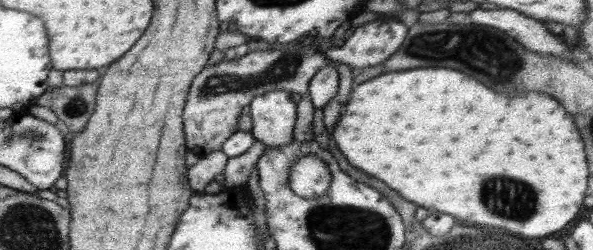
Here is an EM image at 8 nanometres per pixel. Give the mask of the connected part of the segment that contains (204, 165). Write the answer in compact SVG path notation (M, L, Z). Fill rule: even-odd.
M216 150L208 157L202 157L200 162L190 168L191 186L196 192L204 192L211 182L216 181L218 174L225 175L231 157L223 150Z

